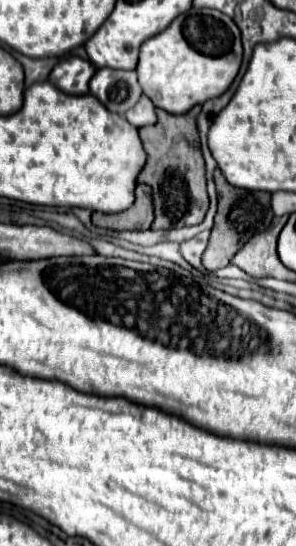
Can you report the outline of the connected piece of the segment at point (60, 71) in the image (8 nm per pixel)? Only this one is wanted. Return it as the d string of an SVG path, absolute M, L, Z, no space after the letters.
M72 56L60 60L50 72L48 80L54 82L54 86L58 86L66 94L86 94L88 82L94 76L94 72L96 68L92 66L92 62Z

